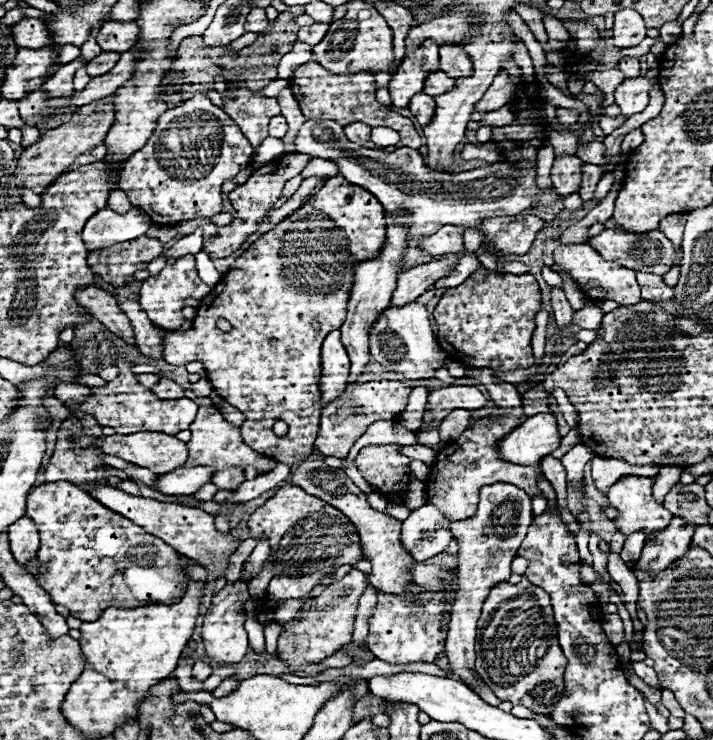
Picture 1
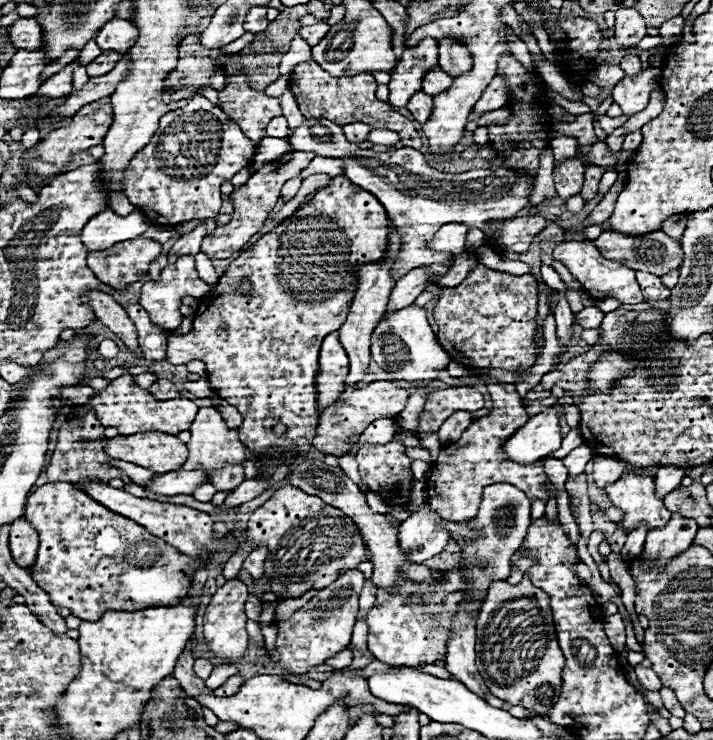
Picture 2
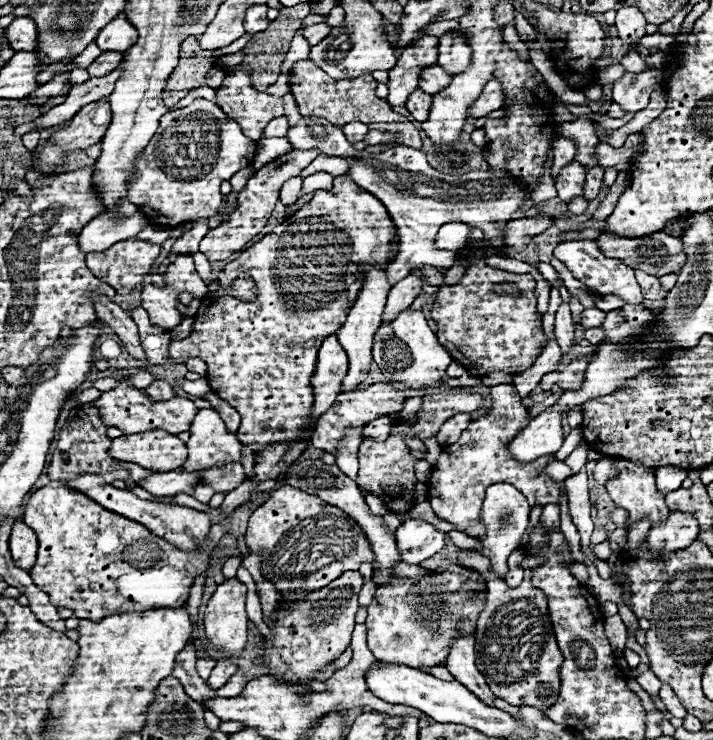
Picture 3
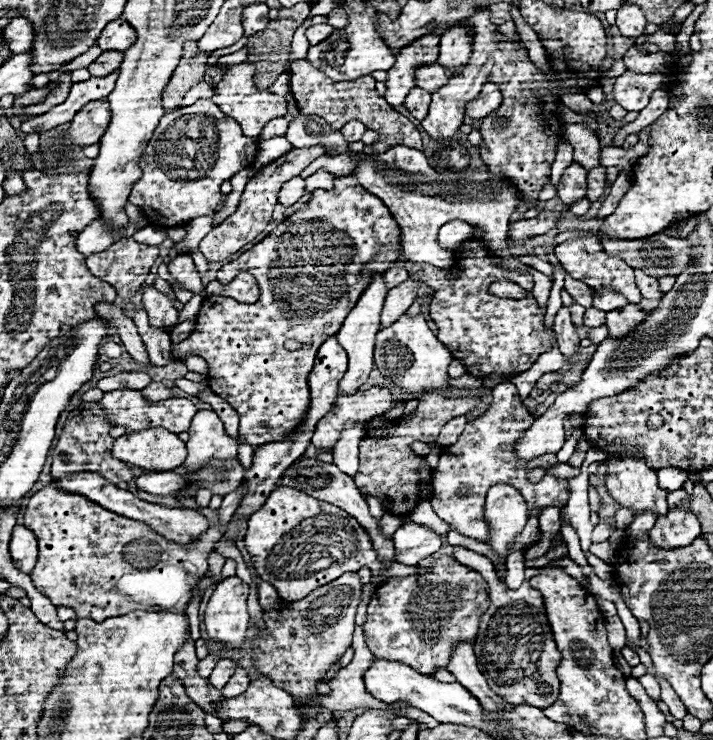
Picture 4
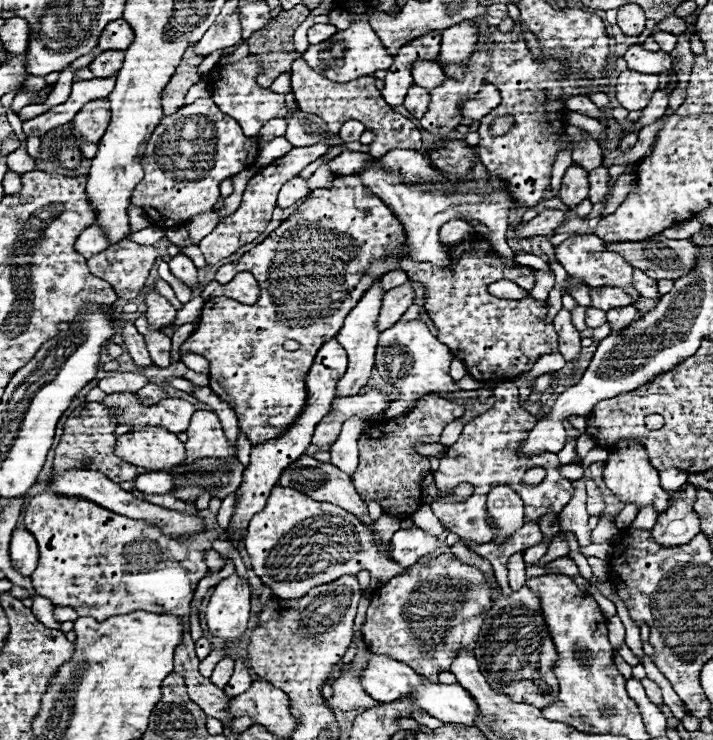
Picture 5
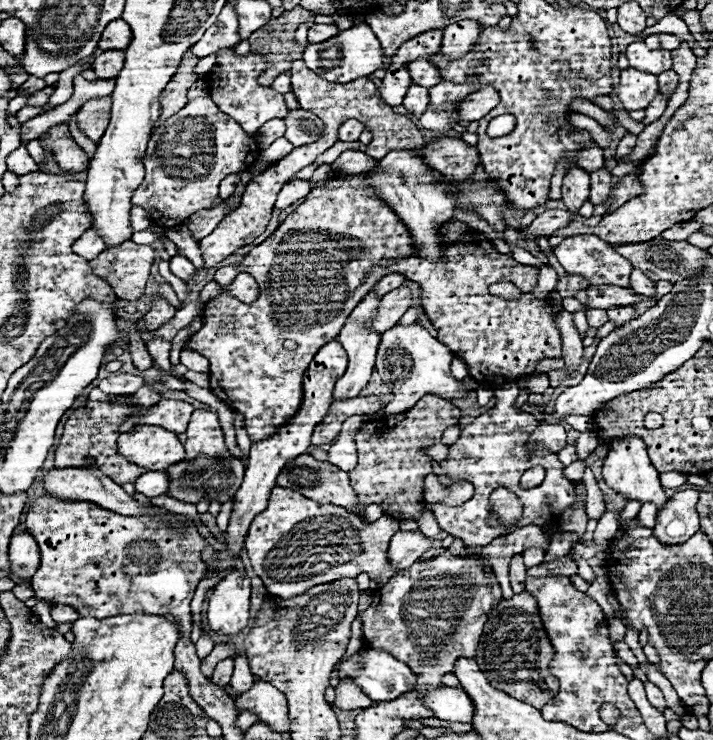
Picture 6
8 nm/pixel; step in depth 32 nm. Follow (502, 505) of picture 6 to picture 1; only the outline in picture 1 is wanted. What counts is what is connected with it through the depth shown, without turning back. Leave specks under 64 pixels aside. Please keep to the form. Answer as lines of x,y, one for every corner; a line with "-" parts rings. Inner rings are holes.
498,482
484,486
480,490
480,504
478,512
460,522
452,522
448,528
452,530
454,538
458,540
458,576
460,576
460,588
458,600
454,602
452,620
448,626
448,638
446,638
446,654
450,660
452,672
472,690
476,690
480,676
474,668
474,638
476,638
476,620
480,618
482,602
486,600
490,588
496,582
508,582
510,578
510,562
516,556
516,550
520,548
528,526
532,522
532,504
524,490
516,488
514,484
-
506,502
514,502
516,506
500,506

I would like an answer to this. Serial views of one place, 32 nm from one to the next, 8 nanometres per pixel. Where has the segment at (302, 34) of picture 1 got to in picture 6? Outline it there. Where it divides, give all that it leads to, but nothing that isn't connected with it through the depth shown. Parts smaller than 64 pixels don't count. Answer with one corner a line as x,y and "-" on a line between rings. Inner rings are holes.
314,24
308,30
308,42
318,44
318,42
324,42
324,40
330,40
332,36
336,36
336,32
340,32
340,30
334,24

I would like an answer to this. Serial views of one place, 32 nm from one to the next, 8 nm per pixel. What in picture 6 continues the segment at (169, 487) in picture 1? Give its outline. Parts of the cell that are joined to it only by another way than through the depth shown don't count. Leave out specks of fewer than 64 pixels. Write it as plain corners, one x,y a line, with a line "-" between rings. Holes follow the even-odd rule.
146,472
136,482
136,492
144,494
148,498
160,496
166,490
168,490
168,476
166,476
166,472

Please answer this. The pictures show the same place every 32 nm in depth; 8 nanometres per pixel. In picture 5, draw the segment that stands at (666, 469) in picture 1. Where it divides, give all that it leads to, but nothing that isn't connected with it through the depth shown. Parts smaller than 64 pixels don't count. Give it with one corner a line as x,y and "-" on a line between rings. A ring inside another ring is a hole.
664,470
660,472
660,484
664,490
678,490
682,484
686,484
688,474
680,470

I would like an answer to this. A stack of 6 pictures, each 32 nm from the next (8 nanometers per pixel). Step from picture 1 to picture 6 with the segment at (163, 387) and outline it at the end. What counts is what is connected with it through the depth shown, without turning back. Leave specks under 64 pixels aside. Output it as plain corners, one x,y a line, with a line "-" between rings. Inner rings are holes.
142,386
126,402
120,402
120,404
88,400
78,410
74,410
70,420
66,422
60,444
56,446
56,464
54,466
56,468
70,468
70,466
72,468
96,468
96,470
102,470
106,476
110,476
120,486
128,484
128,482
134,484
136,478
140,474
144,474
146,470
140,468
138,464
132,464
130,460
124,460
124,456
120,456
116,452
118,428
128,418
128,404
140,404
140,408
146,408
146,406
158,404
160,398
162,398
162,394
152,392
148,386

